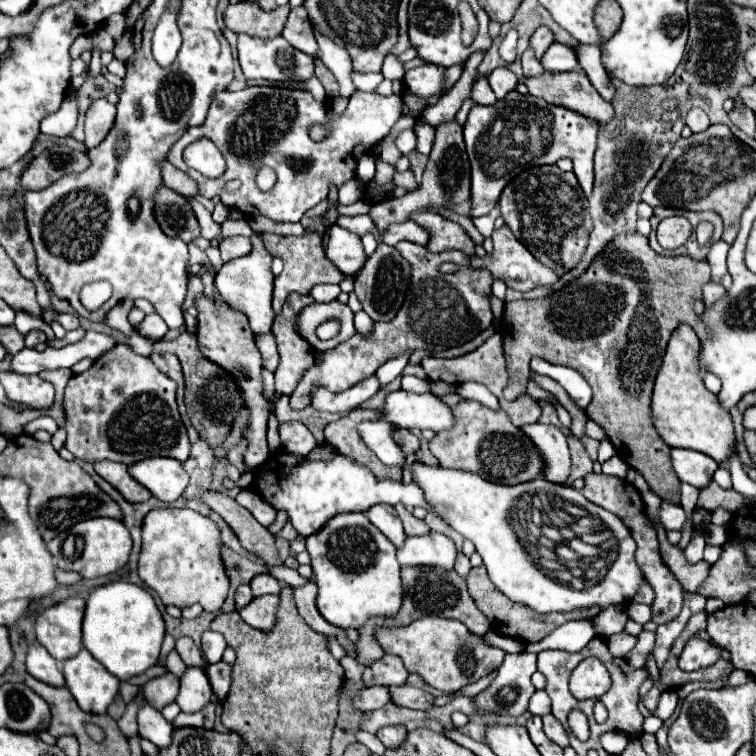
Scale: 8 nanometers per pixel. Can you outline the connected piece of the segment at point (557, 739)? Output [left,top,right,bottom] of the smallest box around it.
[542,713,570,749]

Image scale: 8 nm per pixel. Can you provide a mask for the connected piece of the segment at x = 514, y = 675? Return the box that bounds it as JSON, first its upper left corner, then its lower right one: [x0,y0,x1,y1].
[474,653,536,715]

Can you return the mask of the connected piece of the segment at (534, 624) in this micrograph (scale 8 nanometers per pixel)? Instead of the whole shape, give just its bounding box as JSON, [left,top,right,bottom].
[468,565,600,643]

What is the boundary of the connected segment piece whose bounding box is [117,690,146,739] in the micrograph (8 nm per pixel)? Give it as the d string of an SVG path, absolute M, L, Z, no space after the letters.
M139 690L136 697L127 704L126 710L120 720L117 722L122 733L128 738L132 738L138 733L138 724L137 724L137 712L140 709L140 705L144 705L146 700L142 695L142 691Z

